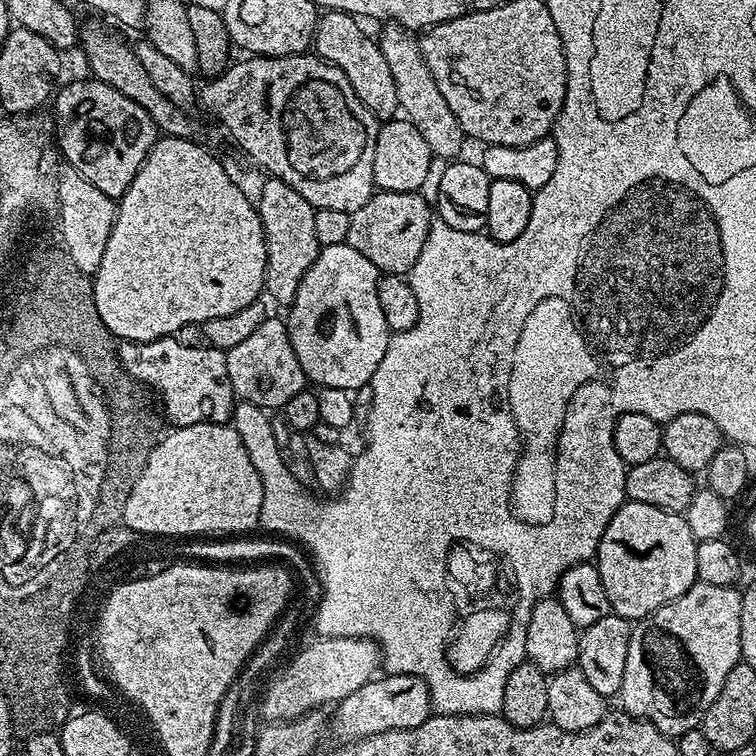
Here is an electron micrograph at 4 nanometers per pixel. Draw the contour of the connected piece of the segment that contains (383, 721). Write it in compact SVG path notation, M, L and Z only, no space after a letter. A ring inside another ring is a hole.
M377 675L376 679L366 682L366 686L346 694L335 705L332 721L327 721L326 736L333 740L333 745L347 746L355 740L365 740L374 734L388 730L410 730L422 726L433 715L432 696L428 693L428 684L417 676Z

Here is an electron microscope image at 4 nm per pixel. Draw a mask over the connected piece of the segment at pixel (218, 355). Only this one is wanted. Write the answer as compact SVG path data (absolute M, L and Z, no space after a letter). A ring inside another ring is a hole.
M129 340L118 348L120 364L156 396L168 400L168 416L176 424L193 424L217 420L227 424L232 419L238 397L230 386L230 374L226 370L226 355L219 348L206 352L192 352L192 348L180 348L180 344L159 344L157 340L142 342Z

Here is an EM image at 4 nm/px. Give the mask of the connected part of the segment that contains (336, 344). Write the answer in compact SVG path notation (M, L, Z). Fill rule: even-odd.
M339 244L338 246L326 246L320 248L316 260L313 265L306 270L305 276L302 278L298 286L297 294L292 300L290 307L287 309L286 323L288 325L288 337L290 338L290 346L294 346L294 354L298 358L298 362L302 366L305 377L309 381L313 380L313 385L321 388L346 388L354 390L363 384L372 383L372 375L374 370L378 370L378 362L382 362L382 358L386 354L386 346L390 339L390 333L386 326L386 317L382 315L382 306L378 303L378 282L382 273L374 266L374 262L369 262L363 254L358 254L358 250L354 250L350 245Z

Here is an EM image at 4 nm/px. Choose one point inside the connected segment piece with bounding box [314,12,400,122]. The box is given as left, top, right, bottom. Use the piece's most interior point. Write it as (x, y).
(339, 40)

